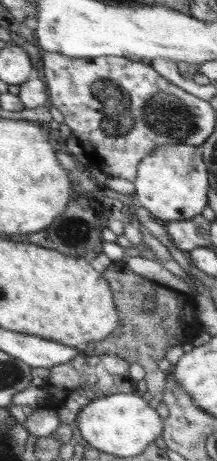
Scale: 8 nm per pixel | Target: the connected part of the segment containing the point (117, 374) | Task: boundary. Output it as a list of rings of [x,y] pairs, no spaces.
[[[78,355],[73,362],[50,368],[50,373],[41,386],[48,392],[48,399],[43,402],[42,409],[56,410],[63,424],[74,424],[78,411],[88,403],[102,396],[117,394],[128,377],[128,363],[117,356]]]

